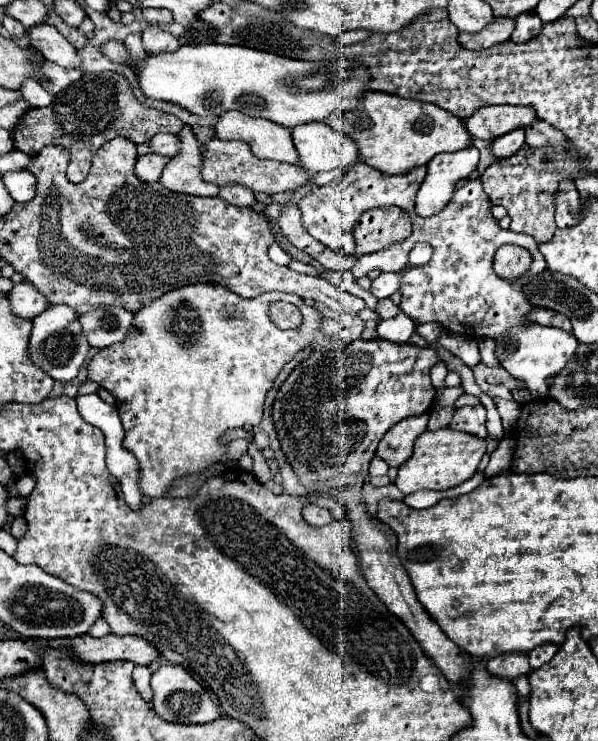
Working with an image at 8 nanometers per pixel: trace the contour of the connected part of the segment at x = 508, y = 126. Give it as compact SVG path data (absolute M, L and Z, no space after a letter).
M484 106L484 110L476 110L464 124L474 138L494 140L512 130L526 128L534 118L536 112L530 106Z

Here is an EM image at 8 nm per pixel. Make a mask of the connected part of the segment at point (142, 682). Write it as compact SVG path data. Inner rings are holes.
M136 666L134 668L134 686L140 692L140 696L152 704L152 688L150 688L150 668L148 666Z

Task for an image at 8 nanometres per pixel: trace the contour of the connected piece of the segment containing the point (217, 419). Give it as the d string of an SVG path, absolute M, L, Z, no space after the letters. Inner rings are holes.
M192 284L192 286L184 286L184 288L176 288L168 294L164 294L162 298L154 300L152 304L140 308L136 314L134 314L134 322L132 322L132 328L130 332L126 334L126 338L120 342L120 344L112 344L108 348L102 348L88 364L88 380L96 382L98 386L110 390L116 398L116 408L120 412L120 418L122 418L122 424L124 424L124 430L126 430L126 436L124 436L124 442L122 446L132 452L138 460L138 472L140 472L140 490L144 496L156 496L156 498L162 498L168 494L168 490L172 488L172 482L182 478L182 476L188 476L188 474L200 474L202 470L206 470L208 466L212 464L224 464L228 468L232 468L232 458L228 458L228 444L220 444L222 442L222 436L226 434L226 430L230 428L248 428L248 426L256 426L260 420L262 420L262 414L264 414L264 400L266 400L266 394L268 390L272 388L278 372L284 368L286 362L292 360L294 354L298 354L300 350L304 348L318 348L320 344L324 342L330 342L332 338L326 336L320 328L320 312L316 308L310 308L304 304L302 298L298 298L296 294L284 294L284 292L266 292L266 294L260 294L256 298L250 298L250 300L244 300L240 298L238 294L232 294L232 290L228 290L226 286L220 286L220 284ZM272 302L292 302L300 312L302 312L302 326L294 328L294 330L280 330L272 324L270 316L268 316L268 308Z

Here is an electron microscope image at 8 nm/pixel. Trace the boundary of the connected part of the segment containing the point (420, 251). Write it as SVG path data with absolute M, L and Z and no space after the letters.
M418 243L409 254L410 266L426 264L432 256L431 247L426 243Z

